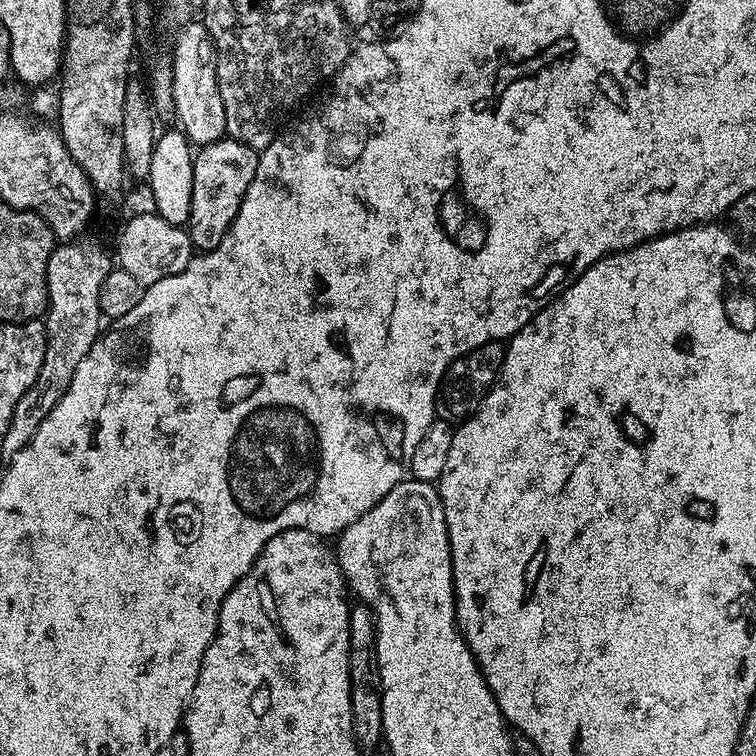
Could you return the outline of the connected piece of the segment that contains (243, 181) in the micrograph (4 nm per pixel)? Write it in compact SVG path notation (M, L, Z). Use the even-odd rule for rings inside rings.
M231 138L205 144L195 153L192 162L194 190L186 225L193 249L216 248L220 239L228 233L228 228L242 206L242 198L254 178L257 159L257 149Z

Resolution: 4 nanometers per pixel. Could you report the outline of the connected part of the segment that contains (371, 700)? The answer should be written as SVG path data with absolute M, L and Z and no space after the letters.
M356 602L348 609L348 673L350 674L350 714L357 745L367 750L381 743L382 690L378 670L378 646L376 645L376 619L363 602Z

